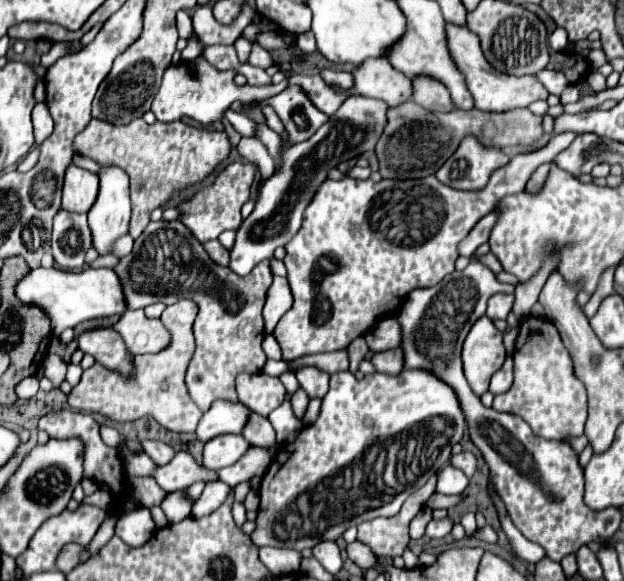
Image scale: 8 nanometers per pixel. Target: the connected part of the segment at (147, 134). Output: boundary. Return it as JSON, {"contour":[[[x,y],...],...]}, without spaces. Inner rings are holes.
{"contour":[[[135,118],[125,126],[115,126],[105,120],[91,120],[89,126],[75,138],[75,150],[93,158],[99,164],[117,164],[131,178],[131,220],[129,234],[137,238],[149,224],[151,210],[165,204],[173,192],[187,184],[203,182],[231,152],[225,132],[201,130],[183,122],[145,124]]]}

